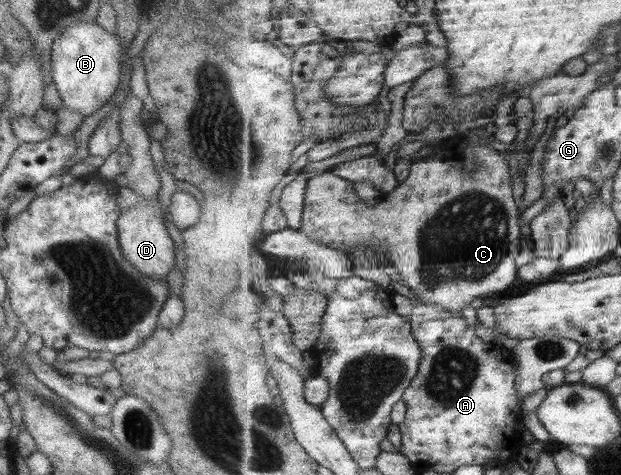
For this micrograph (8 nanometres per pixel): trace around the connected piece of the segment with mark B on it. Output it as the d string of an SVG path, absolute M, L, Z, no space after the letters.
M81 21L67 25L51 43L51 82L58 92L63 107L86 116L100 108L115 93L120 82L121 45L116 34L111 34L98 22Z

